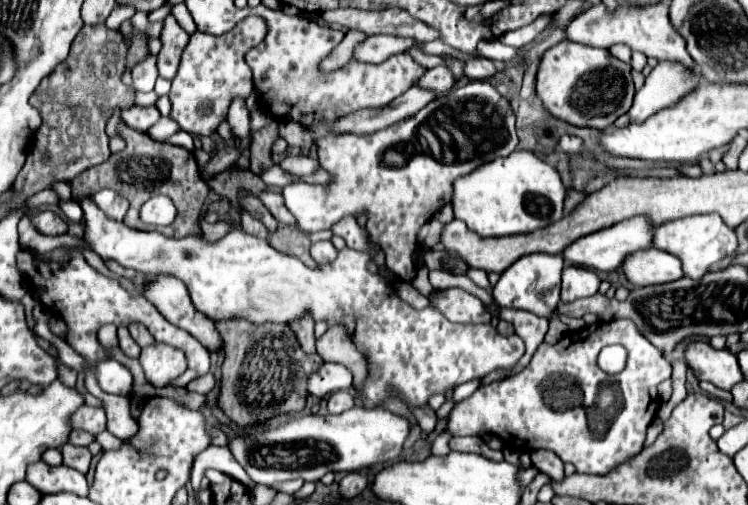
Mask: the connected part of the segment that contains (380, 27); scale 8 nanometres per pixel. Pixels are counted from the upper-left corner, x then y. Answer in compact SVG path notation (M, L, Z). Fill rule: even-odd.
M334 9L322 13L330 23L346 25L350 29L362 31L366 35L398 35L412 37L416 41L434 41L434 29L426 29L422 21L410 17L404 9L386 9L386 11L360 11L360 9Z

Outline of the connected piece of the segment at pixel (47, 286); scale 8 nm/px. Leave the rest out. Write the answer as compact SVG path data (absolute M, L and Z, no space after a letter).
M20 251L18 253L18 269L22 269L22 275L24 275L24 279L28 279L28 285L32 289L44 287L44 291L40 293L40 301L46 305L48 311L60 315L68 323L66 341L70 341L70 345L78 353L82 353L88 361L106 359L104 347L98 343L98 337L96 337L96 333L102 325L114 323L118 327L120 325L128 327L132 323L140 323L152 333L152 337L156 341L164 341L164 343L170 343L170 345L182 349L188 357L188 369L198 373L196 379L204 377L210 371L210 353L202 347L200 341L196 341L188 331L168 323L166 317L150 301L146 301L146 297L134 297L116 279L110 279L110 277L98 273L94 267L90 267L84 261L84 257L80 253L74 253L72 261L68 265L58 265L58 263L46 265L40 261L40 269L38 269L36 255L30 251Z

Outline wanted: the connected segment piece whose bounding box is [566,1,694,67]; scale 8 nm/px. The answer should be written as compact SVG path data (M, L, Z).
M598 3L596 7L590 7L582 15L578 15L566 29L568 39L590 45L590 47L604 47L610 49L616 43L626 43L632 51L642 51L646 57L654 57L658 61L672 59L682 61L686 67L694 67L692 57L686 53L686 43L682 37L674 31L668 19L668 5L666 3L648 3L648 5L632 5L622 3L618 9L608 11L604 3Z

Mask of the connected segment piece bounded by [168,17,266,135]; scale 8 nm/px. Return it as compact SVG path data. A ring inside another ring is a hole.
M246 17L230 33L214 37L208 33L196 31L190 35L190 41L182 53L178 75L172 81L170 117L178 121L182 131L190 135L212 135L228 113L232 97L250 95L254 83L250 67L244 61L244 53L258 45L266 37L266 21L262 17Z

